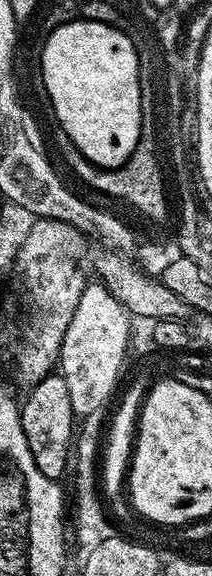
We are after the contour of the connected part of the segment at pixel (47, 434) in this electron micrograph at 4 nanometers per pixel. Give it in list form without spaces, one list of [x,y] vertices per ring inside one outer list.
[[[53,374],[31,385],[27,392],[28,397],[20,404],[20,421],[34,466],[38,466],[46,478],[59,481],[68,462],[68,451],[74,448],[74,425],[78,420],[71,409],[66,382],[60,374]]]

